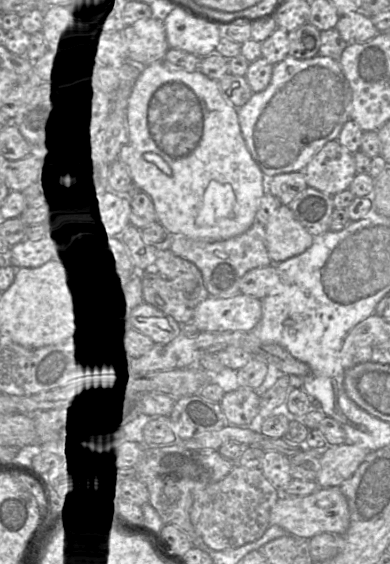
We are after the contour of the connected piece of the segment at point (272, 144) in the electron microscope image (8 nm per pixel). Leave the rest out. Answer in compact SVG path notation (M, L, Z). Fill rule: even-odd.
M287 56L273 66L268 87L238 109L246 146L266 179L302 172L312 158L339 134L352 113L352 89L336 59Z

